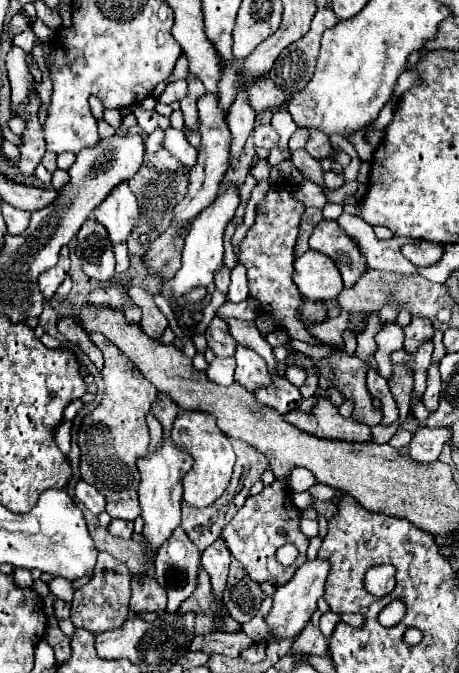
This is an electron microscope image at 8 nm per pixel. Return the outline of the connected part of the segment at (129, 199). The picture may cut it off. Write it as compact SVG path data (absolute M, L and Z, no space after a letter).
M127 181L115 185L103 203L95 207L95 219L107 229L111 243L119 243L129 237L139 221L139 207Z

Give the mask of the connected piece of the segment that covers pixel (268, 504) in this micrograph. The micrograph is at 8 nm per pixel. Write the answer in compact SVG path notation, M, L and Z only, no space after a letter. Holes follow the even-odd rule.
M275 481L273 485L265 487L259 495L253 495L245 501L245 505L237 511L237 515L227 523L221 537L227 545L227 549L231 551L231 555L245 567L245 571L249 573L249 577L253 581L257 581L257 583L269 581L273 585L283 585L305 563L305 551L309 545L309 537L305 537L299 531L299 521L301 521L301 513L291 503L289 491L283 487L283 483ZM279 531L283 531L283 533L279 533ZM285 543L293 543L299 549L297 561L289 567L283 567L275 559L275 549Z

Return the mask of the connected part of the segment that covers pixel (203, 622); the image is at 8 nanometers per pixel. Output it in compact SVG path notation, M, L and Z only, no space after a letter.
M199 567L199 575L197 575L197 589L193 591L193 595L181 605L181 611L195 611L197 615L197 623L195 623L195 633L197 635L207 635L207 623L211 623L211 619L215 619L215 611L217 611L217 603L211 599L211 583L209 583L209 575L203 567Z

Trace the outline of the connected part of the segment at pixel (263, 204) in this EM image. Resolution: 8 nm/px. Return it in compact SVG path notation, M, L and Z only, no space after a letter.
M291 181L273 183L271 189L265 193L263 201L257 203L257 219L241 243L239 261L247 269L249 295L261 303L261 313L271 315L287 331L289 339L297 339L307 345L323 345L297 319L301 295L291 279L293 261L295 261L295 241L299 235L299 221L303 217L303 211L305 205L293 197Z

